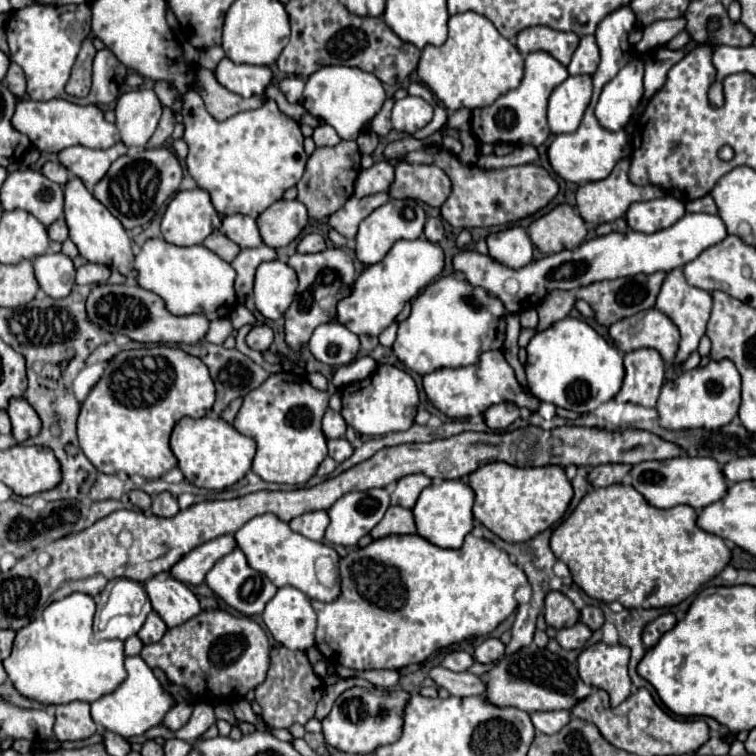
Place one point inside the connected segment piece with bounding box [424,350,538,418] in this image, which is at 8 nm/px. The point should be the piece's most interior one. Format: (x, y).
(457, 392)

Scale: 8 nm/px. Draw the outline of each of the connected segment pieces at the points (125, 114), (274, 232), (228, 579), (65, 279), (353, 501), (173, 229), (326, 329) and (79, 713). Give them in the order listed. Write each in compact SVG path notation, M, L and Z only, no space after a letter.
M134 90L118 98L116 126L126 146L144 148L152 138L158 120L162 116L162 104L154 90Z
M278 200L258 216L258 230L264 244L270 248L282 248L302 232L306 222L306 206L298 200Z
M234 548L230 554L222 556L206 574L206 584L210 586L210 590L220 596L228 606L232 606L234 610L246 614L246 616L254 616L254 614L262 614L266 602L276 594L276 586L264 576L258 574L256 570L252 570L248 566L246 556L242 554L240 548Z
M42 254L34 260L34 272L40 288L52 298L66 298L74 286L76 268L64 254Z
M384 488L344 494L330 510L326 540L340 546L356 546L358 540L384 518L390 508L390 494Z
M182 190L168 204L162 218L162 238L174 246L196 246L202 244L214 230L220 228L220 214L214 210L210 202L210 194L206 190Z
M328 322L312 332L308 348L318 362L338 368L356 358L360 350L360 340L340 322Z
M68 702L54 708L54 736L56 740L84 740L96 732L96 724L90 718L90 704Z

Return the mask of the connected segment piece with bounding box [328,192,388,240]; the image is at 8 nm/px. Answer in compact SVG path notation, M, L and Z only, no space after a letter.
M380 192L380 194L374 194L374 196L368 196L368 198L348 198L346 204L334 212L330 218L328 218L328 224L340 232L342 236L346 236L348 240L356 238L356 232L358 232L358 224L368 216L372 214L378 206L386 204L388 202L388 194L386 192Z

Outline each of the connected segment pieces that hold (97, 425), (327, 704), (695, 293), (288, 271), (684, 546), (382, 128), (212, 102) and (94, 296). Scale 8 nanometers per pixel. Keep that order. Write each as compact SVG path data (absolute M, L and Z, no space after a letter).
M154 346L154 348L140 348L140 350L126 350L126 352L120 352L114 356L114 360L110 360L108 368L104 370L102 378L98 380L98 384L90 390L88 398L82 402L82 410L80 410L80 416L78 416L78 440L80 440L80 448L82 452L86 454L86 458L94 464L94 468L102 474L118 474L118 472L126 472L128 476L142 476L146 480L156 480L160 476L164 476L168 470L176 468L178 466L178 460L176 456L172 454L170 450L170 432L172 428L176 426L178 420L182 420L184 416L190 416L190 418L202 418L206 416L210 410L212 410L212 404L214 404L214 382L210 382L210 374L204 366L204 362L200 358L194 358L194 356L188 356L184 354L180 348L170 348L170 346Z
M350 678L347 680L342 680L337 684L328 687L317 705L315 718L322 721L330 713L330 710L332 709L332 706L334 705L334 702L338 696L345 690L355 686L364 688L375 687L374 684L362 678Z
M676 268L676 270L672 270L672 272L666 276L666 282L662 284L662 290L660 290L658 300L656 300L656 308L658 308L662 314L666 314L666 316L676 324L676 328L680 330L682 340L680 340L680 348L678 348L676 358L674 358L674 364L672 364L674 370L680 372L682 364L684 364L684 362L688 360L688 356L698 348L698 342L700 342L700 338L702 338L704 332L706 332L706 322L708 322L710 310L712 310L712 296L710 296L710 292L706 292L706 290L700 290L700 288L690 286L690 284L686 282L682 270Z
M262 262L254 280L256 310L268 320L278 320L288 310L296 286L296 274L286 262Z
M614 484L588 492L578 508L554 530L550 546L556 558L570 568L574 582L590 598L606 604L620 602L624 608L670 608L718 576L732 558L726 542L698 528L696 518L698 512L690 506L660 510L650 506L632 486Z
M383 106L377 116L372 120L370 129L379 137L385 137L392 129L390 117L391 108Z
M198 68L198 86L202 88L202 98L206 102L206 108L210 110L210 114L216 120L228 120L230 116L234 116L238 112L260 108L266 102L264 96L254 96L254 98L246 100L246 98L230 92L220 82L216 82L214 74L206 68Z
M102 284L96 286L88 300L86 300L86 312L88 318L98 324L100 328L116 334L126 334L128 338L142 342L142 344L198 344L208 328L210 320L206 316L174 316L166 310L166 302L140 286L128 286L128 284Z

